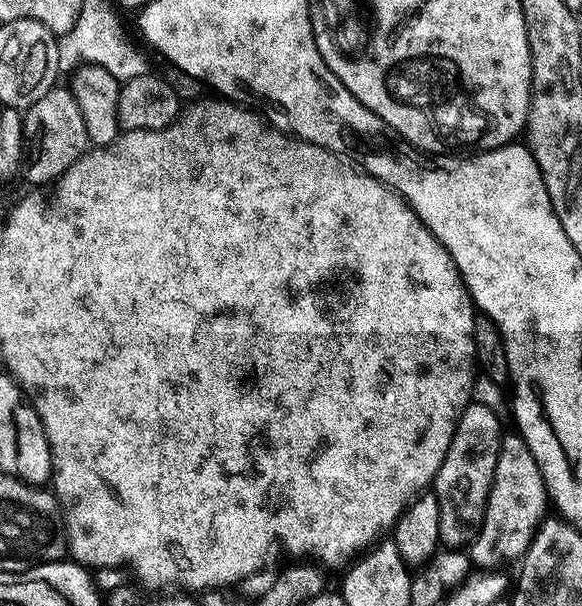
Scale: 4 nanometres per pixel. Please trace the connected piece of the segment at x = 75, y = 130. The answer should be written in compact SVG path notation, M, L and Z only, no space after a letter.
M55 86L40 98L31 108L25 109L24 123L26 126L25 147L28 149L28 159L24 164L24 176L30 184L53 185L58 177L65 174L74 163L91 147L88 130L84 130L84 117L80 115L80 106L76 106L76 98L70 93L69 87Z

